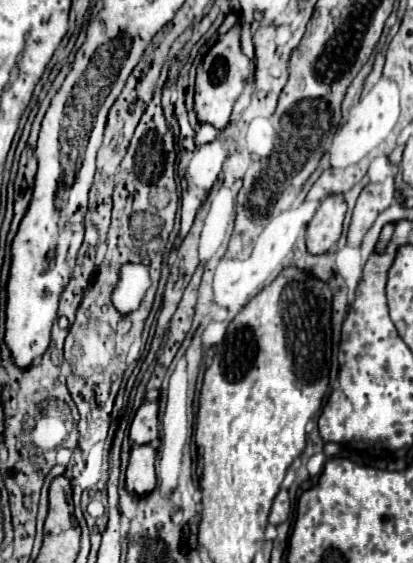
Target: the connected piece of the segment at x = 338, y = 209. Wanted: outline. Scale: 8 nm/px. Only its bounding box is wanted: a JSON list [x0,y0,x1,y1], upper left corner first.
[306,196,346,254]

